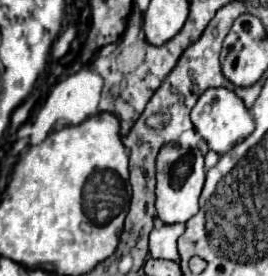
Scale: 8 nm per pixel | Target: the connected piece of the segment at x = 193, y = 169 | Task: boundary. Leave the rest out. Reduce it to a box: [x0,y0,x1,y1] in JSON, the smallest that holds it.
[157,142,205,224]

